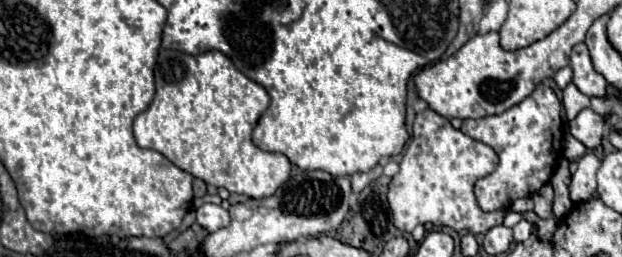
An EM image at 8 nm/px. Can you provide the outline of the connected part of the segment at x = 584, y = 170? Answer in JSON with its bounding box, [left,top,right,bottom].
[569,153,601,203]

